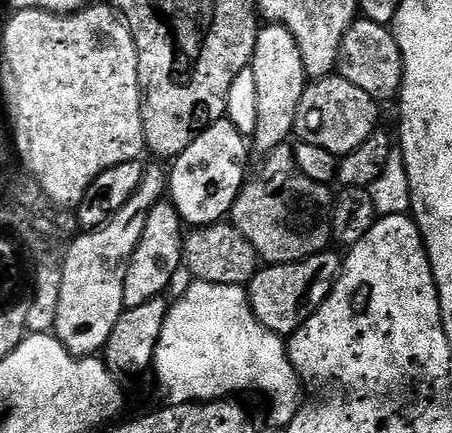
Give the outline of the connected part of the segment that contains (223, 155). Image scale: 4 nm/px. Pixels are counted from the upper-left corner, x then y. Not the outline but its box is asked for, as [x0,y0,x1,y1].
[168,118,248,229]

